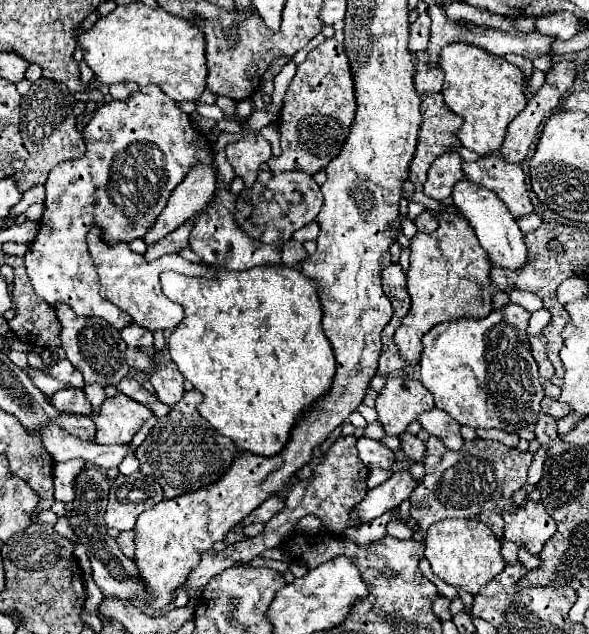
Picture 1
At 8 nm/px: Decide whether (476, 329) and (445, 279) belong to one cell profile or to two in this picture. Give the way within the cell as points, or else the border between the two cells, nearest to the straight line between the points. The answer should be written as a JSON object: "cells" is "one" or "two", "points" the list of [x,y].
{"cells":"two","points":[[417,368],[423,350],[421,341],[426,332],[429,332],[433,327],[442,322],[455,322],[460,318],[486,318],[493,309]]}

